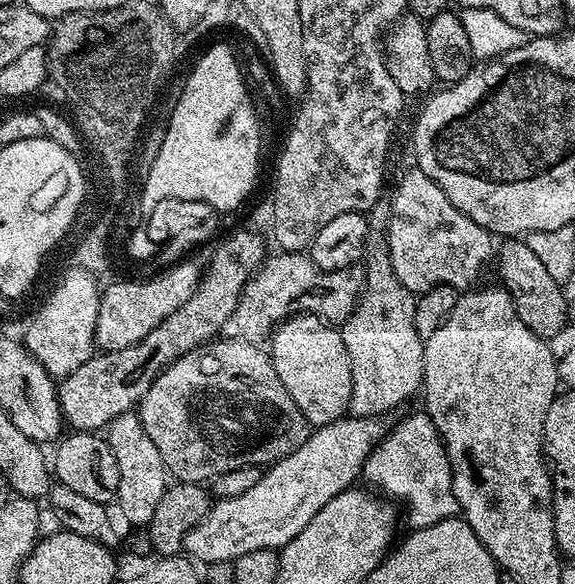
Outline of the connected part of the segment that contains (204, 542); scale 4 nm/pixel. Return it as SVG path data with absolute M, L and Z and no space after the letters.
M346 415L329 425L316 427L307 441L279 462L274 462L263 473L258 484L240 496L218 499L208 513L184 536L182 549L194 561L204 565L233 562L244 553L258 548L279 550L295 538L310 523L311 517L319 512L328 501L350 489L360 479L367 456L385 437L387 425L381 418L354 418Z

